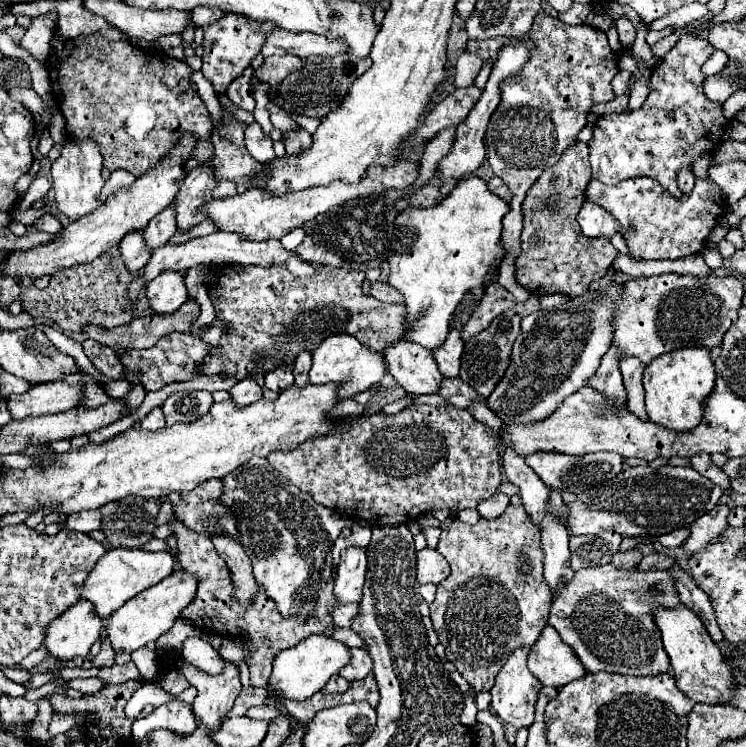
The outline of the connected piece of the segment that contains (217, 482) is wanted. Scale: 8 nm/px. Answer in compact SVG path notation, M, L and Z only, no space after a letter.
M222 478L208 480L190 494L172 492L170 500L174 502L176 520L208 538L230 536L240 542L240 534L236 530L236 516L232 514L232 510L228 510L228 506L222 506L220 502L222 492Z

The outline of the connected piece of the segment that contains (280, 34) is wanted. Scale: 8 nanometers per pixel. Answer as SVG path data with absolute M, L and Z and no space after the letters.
M274 30L268 38L266 44L262 46L264 58L272 54L294 54L300 58L308 56L338 56L346 54L348 44L340 40L328 40L322 38L322 34L288 34L286 30Z

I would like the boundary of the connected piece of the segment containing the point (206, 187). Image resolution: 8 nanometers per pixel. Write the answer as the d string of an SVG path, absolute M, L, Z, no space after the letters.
M196 166L184 180L184 186L176 194L176 222L180 230L188 230L204 220L196 208L212 200L212 190L218 186L216 178L212 178L212 170L208 166Z

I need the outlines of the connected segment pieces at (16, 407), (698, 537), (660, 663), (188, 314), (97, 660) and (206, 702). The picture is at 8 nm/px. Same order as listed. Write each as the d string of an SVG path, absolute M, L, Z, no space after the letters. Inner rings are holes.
M72 374L60 382L42 386L30 386L24 394L10 394L6 398L12 420L24 420L30 416L46 416L70 410L78 406L82 390L80 374Z
M716 504L712 512L700 516L692 526L690 526L690 536L684 542L682 552L684 556L692 556L696 550L702 550L710 540L714 540L726 526L726 516L728 516L728 506L726 504Z
M612 564L600 568L578 570L572 582L560 590L554 598L548 624L556 628L560 638L574 650L588 672L618 672L630 676L656 676L668 670L668 654L664 652L660 632L652 620L652 610L656 606L678 606L678 592L674 588L674 578L666 570L639 571L616 570ZM650 586L657 586L658 594L650 594Z
M196 302L196 308L192 310L176 310L176 314L154 314L154 316L144 316L144 318L134 318L130 324L116 326L112 330L104 330L102 326L84 326L84 334L104 346L110 346L112 350L120 348L152 348L160 338L172 334L172 332L192 332L194 322L200 314L200 306Z
M104 640L104 642L102 642L100 652L90 660L90 662L92 662L92 666L102 668L102 666L112 666L112 664L114 664L114 650L112 650L112 646L108 646L108 644L110 644L108 640Z
M224 660L224 670L218 676L204 674L188 662L182 663L180 667L176 665L175 669L186 676L186 680L198 690L198 696L192 704L194 716L200 718L206 728L216 730L222 722L222 716L232 708L236 696L242 690L238 666L230 660Z

